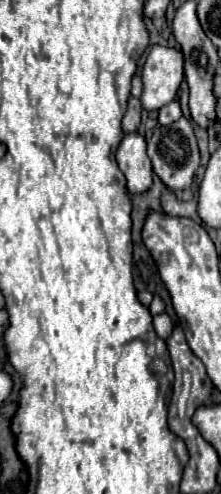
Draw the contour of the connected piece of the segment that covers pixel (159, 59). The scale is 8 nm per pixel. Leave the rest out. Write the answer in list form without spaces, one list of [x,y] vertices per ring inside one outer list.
[[[153,46],[143,64],[141,106],[151,112],[175,100],[183,82],[183,54],[179,48]]]

